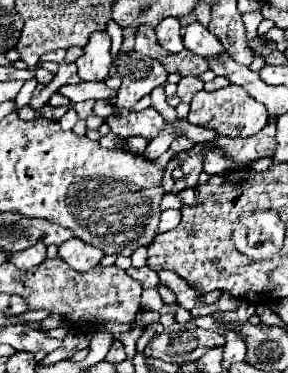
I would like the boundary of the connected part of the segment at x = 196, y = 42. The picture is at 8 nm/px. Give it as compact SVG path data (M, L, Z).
M192 22L190 26L186 26L184 46L202 58L216 58L224 54L224 48L220 46L220 42L216 42L216 38L212 38L208 28L204 28L198 22Z

